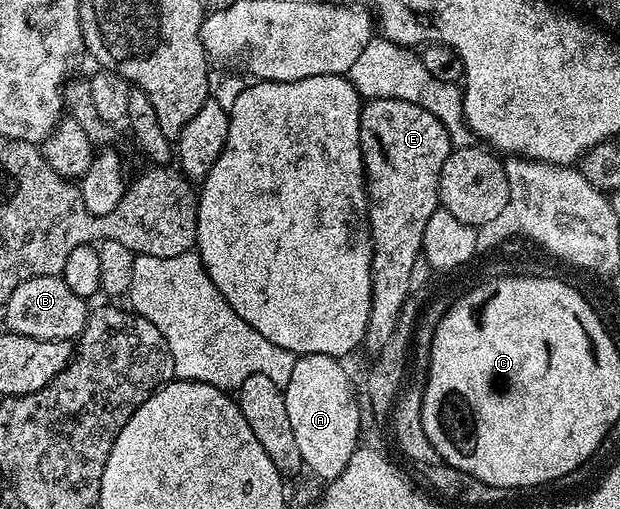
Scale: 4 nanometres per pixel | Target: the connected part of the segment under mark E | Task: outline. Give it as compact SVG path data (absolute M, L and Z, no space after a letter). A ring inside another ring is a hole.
M380 98L365 101L362 105L360 150L362 151L362 168L366 172L370 240L374 244L372 310L368 318L364 348L365 351L370 351L370 354L377 354L384 346L384 342L392 338L392 330L396 330L400 308L408 298L411 269L422 251L424 228L428 226L428 218L432 218L432 214L440 206L438 203L440 170L444 170L444 162L452 151L452 145L448 130L444 130L440 118L436 118L436 114L428 114L424 106L416 106L412 102L404 102L396 98Z

